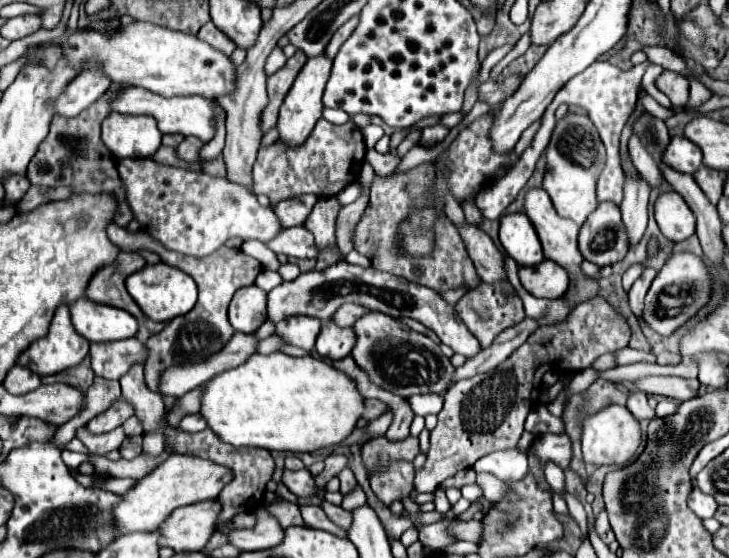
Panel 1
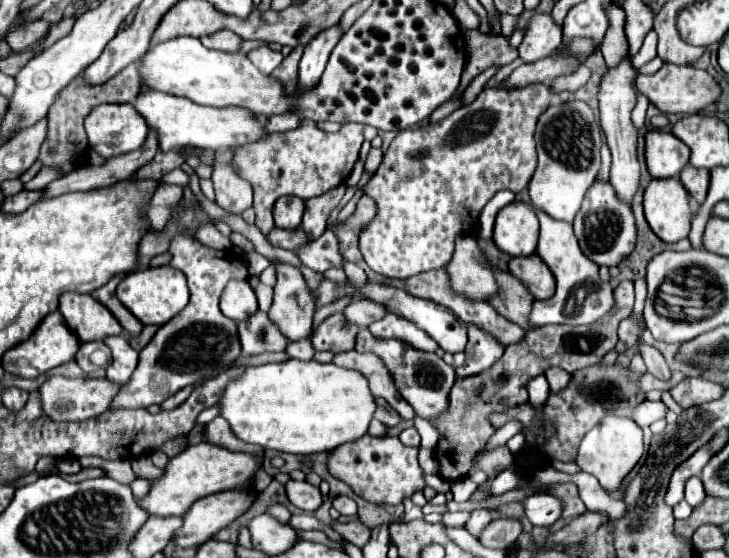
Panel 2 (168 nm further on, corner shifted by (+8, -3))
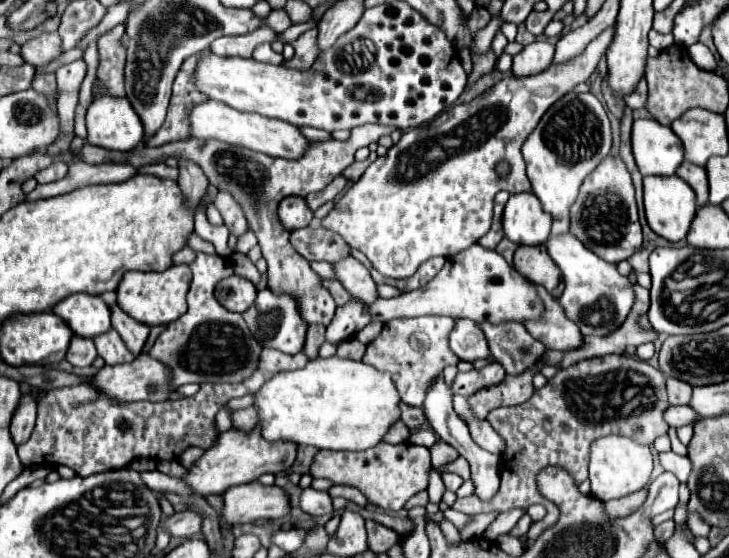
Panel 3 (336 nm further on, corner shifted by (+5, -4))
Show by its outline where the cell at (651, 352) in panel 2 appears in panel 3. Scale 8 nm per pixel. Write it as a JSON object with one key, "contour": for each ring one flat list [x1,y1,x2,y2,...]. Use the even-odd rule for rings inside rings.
{"contour":[[667,378,667,396,669,396,669,404,689,404,691,386,683,380]]}

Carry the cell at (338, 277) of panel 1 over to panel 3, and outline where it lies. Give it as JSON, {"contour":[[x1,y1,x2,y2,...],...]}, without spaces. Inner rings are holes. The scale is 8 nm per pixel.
{"contour":[[455,318,455,326,449,334,449,346,455,352,455,356,467,362,491,356,487,340,479,326,465,318]]}

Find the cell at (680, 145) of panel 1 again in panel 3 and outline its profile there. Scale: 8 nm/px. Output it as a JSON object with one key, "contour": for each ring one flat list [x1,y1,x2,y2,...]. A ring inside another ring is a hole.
{"contour":[[635,120,631,140,643,176,673,176,685,160,681,140,669,126,655,120]]}

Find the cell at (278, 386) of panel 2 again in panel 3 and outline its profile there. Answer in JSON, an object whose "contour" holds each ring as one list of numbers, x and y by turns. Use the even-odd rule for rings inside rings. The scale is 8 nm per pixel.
{"contour":[[337,356,309,360,305,368,273,374,257,392,253,408,257,410,257,426,269,442,287,440,297,446,315,446,319,450,367,450,381,442,393,422,399,420,399,394,389,378,363,362,343,360]]}

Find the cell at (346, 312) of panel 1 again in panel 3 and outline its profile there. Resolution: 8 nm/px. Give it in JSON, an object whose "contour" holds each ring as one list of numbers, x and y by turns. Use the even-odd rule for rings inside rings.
{"contour":[[473,244,467,250,447,258,443,270,423,288,413,292,403,292,395,298,377,298,367,306,367,312,373,322,389,322,395,318,413,318,423,314,443,314,451,318,469,318,473,322,491,322,499,324,505,320,523,322,527,318,539,318,543,304,537,296,537,290,527,282,515,268,511,268,501,254,495,250]]}

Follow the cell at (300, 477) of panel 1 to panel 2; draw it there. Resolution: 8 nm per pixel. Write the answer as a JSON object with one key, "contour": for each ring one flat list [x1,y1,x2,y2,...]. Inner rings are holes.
{"contour":[[288,481,286,493,288,493,290,503,302,511,316,511,322,505,320,489,306,481]]}

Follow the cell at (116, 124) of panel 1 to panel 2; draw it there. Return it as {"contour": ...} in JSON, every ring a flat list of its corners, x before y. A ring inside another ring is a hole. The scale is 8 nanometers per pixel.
{"contour":[[130,103,94,107,92,113,88,113,88,117,84,119,84,127,86,127,86,133,88,133,90,147,96,153,100,153,104,159,138,149,148,135,148,125,146,125,144,117,140,117,140,113,136,113,134,105,130,105]]}

